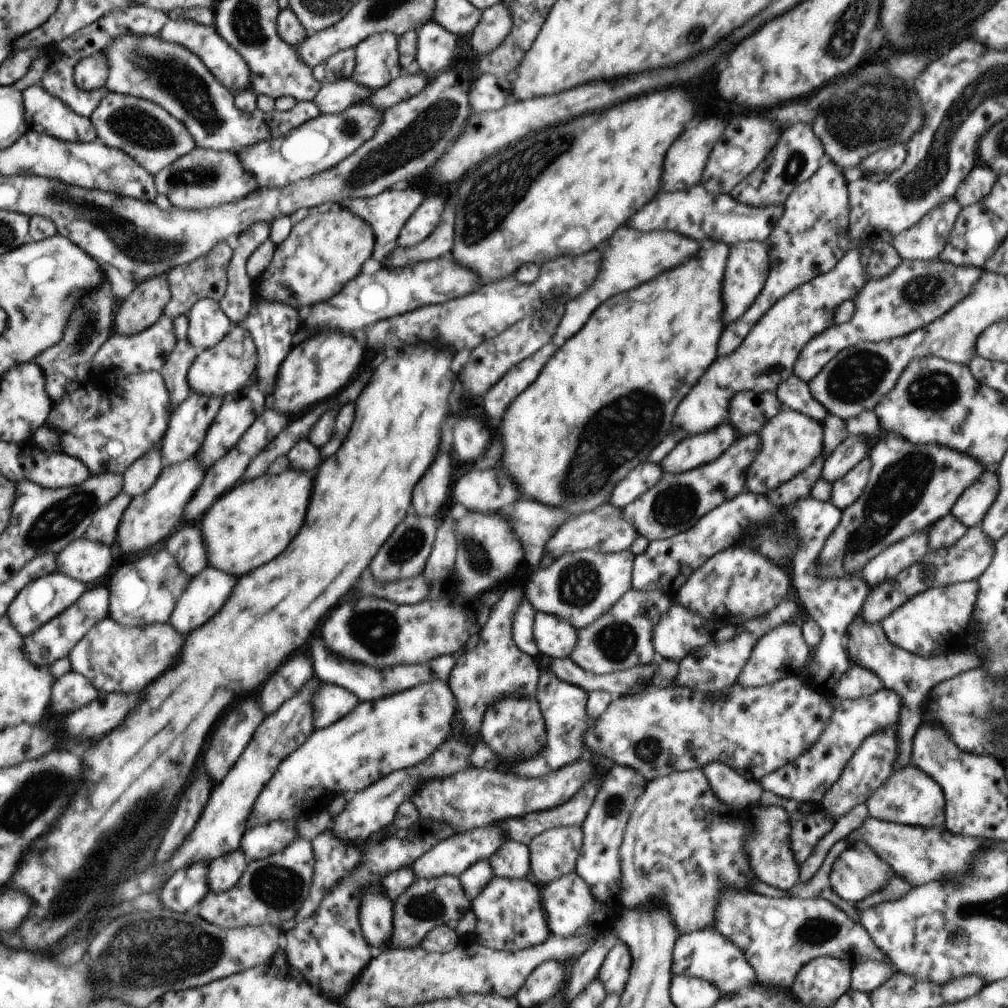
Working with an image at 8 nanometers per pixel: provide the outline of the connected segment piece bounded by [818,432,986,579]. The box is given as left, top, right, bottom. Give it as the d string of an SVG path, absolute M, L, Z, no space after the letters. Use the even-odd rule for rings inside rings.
M884 432L879 443L869 452L869 457L871 460L871 471L869 474L867 487L864 488L862 494L856 499L856 502L853 502L848 508L845 508L841 514L841 521L838 523L838 526L834 529L834 532L826 539L825 545L822 547L821 554L819 556L819 577L822 578L835 578L840 579L844 576L848 576L846 570L844 570L844 561L846 560L846 552L852 550L852 564L860 564L860 568L864 566L867 562L870 562L877 554L880 554L885 548L888 548L891 544L898 542L900 539L906 538L907 536L913 535L916 532L928 530L933 523L937 520L940 520L943 516L946 516L951 512L954 503L962 496L962 493L972 486L986 471L984 465L973 459L972 456L965 455L964 453L952 450L951 448L944 448L942 445L918 445L904 440L903 436L891 433Z

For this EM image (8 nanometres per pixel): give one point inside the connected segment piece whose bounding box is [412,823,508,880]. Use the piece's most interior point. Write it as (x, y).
(452, 856)

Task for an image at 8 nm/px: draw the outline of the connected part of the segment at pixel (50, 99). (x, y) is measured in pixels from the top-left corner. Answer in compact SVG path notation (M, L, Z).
M41 85L24 92L25 121L30 131L44 133L68 143L91 143L97 132L89 118L76 114L58 97L49 95Z

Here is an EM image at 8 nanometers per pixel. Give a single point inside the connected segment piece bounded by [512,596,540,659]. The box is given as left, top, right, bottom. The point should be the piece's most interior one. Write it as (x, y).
(522, 629)

